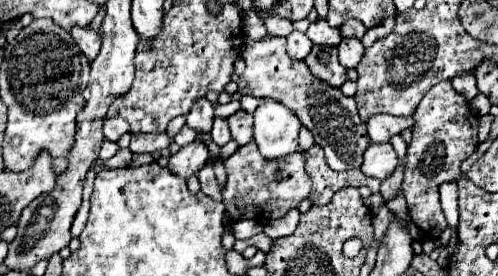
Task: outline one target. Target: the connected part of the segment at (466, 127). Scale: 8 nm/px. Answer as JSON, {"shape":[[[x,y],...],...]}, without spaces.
{"shape":[[[449,80],[435,84],[419,102],[415,114],[411,116],[415,126],[411,128],[413,140],[407,148],[407,164],[403,178],[403,196],[409,204],[411,220],[429,236],[439,238],[447,228],[441,204],[439,204],[439,186],[443,182],[453,182],[461,178],[459,164],[473,154],[479,144],[477,130],[479,118],[471,112],[469,100],[459,94]]]}

